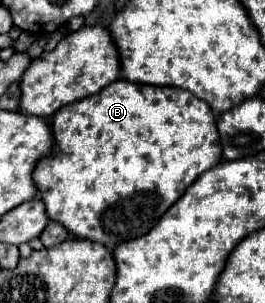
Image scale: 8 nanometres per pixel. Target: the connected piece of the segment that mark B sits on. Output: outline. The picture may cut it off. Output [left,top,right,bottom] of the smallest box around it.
[34,78,222,250]

